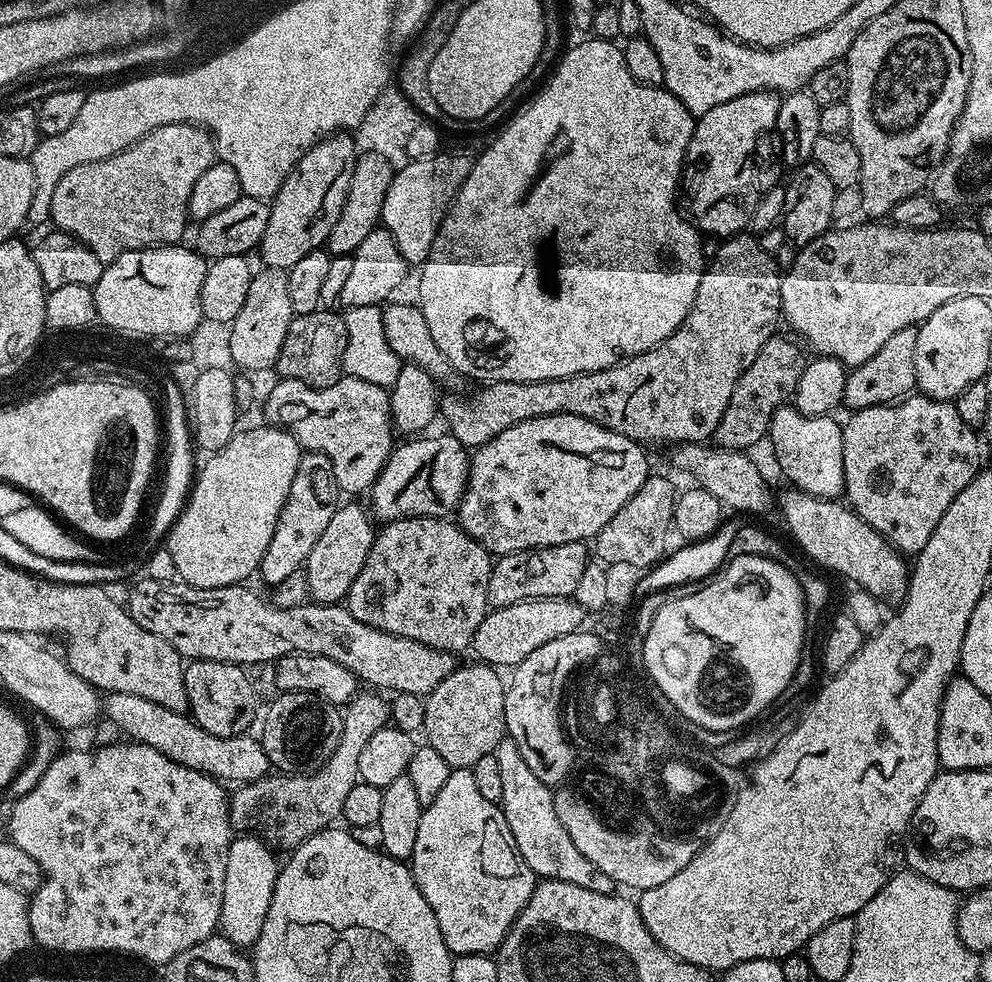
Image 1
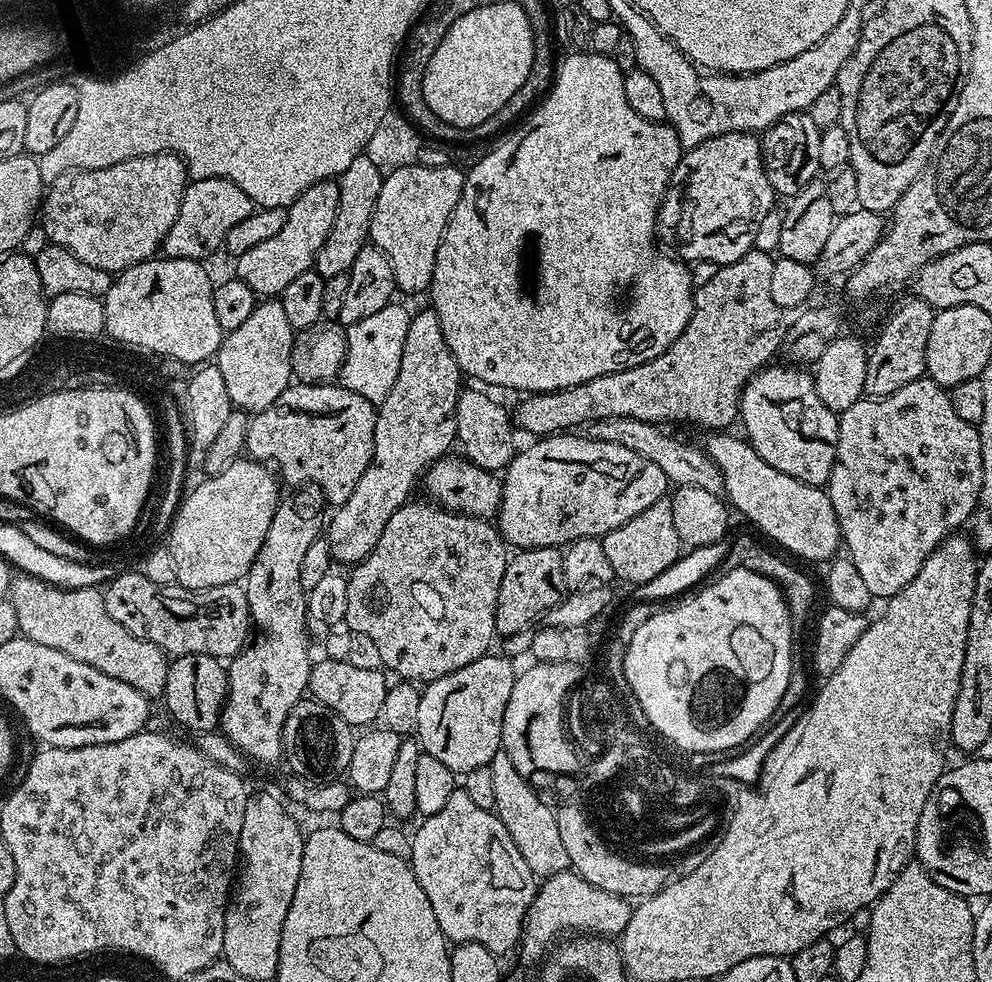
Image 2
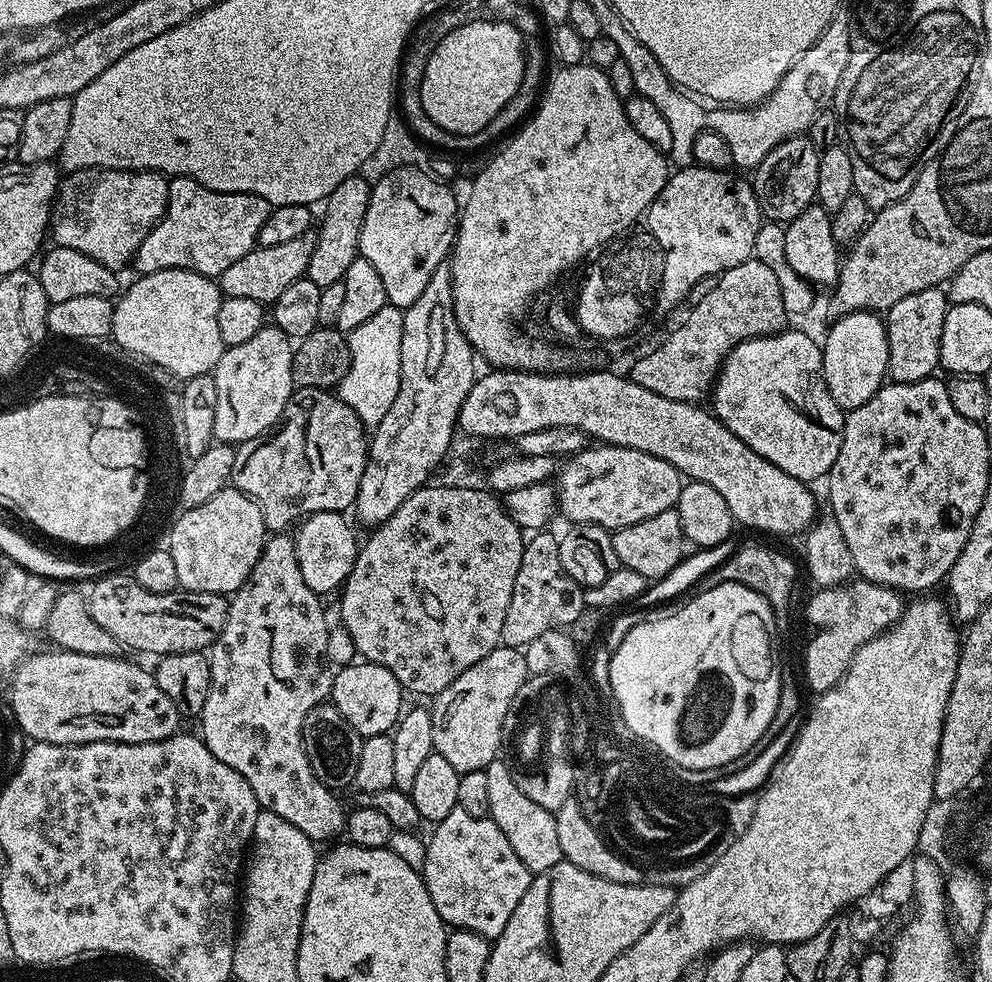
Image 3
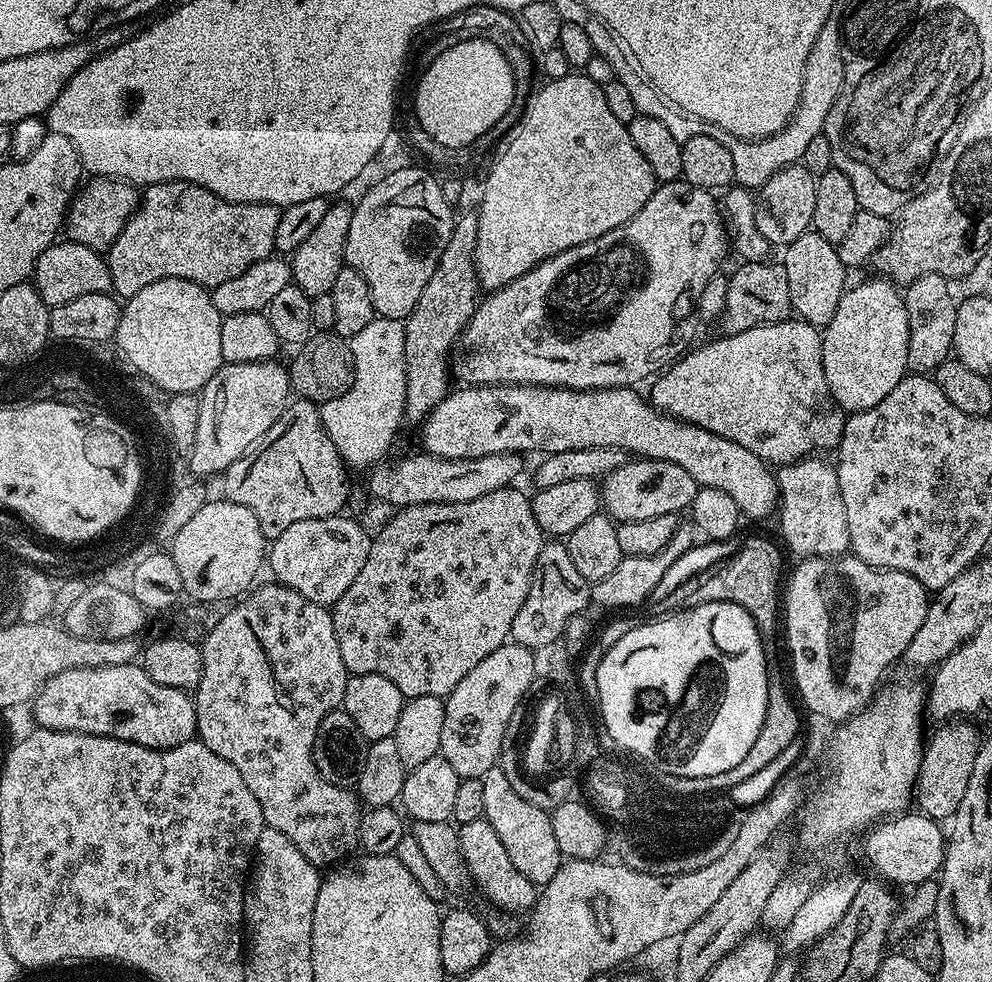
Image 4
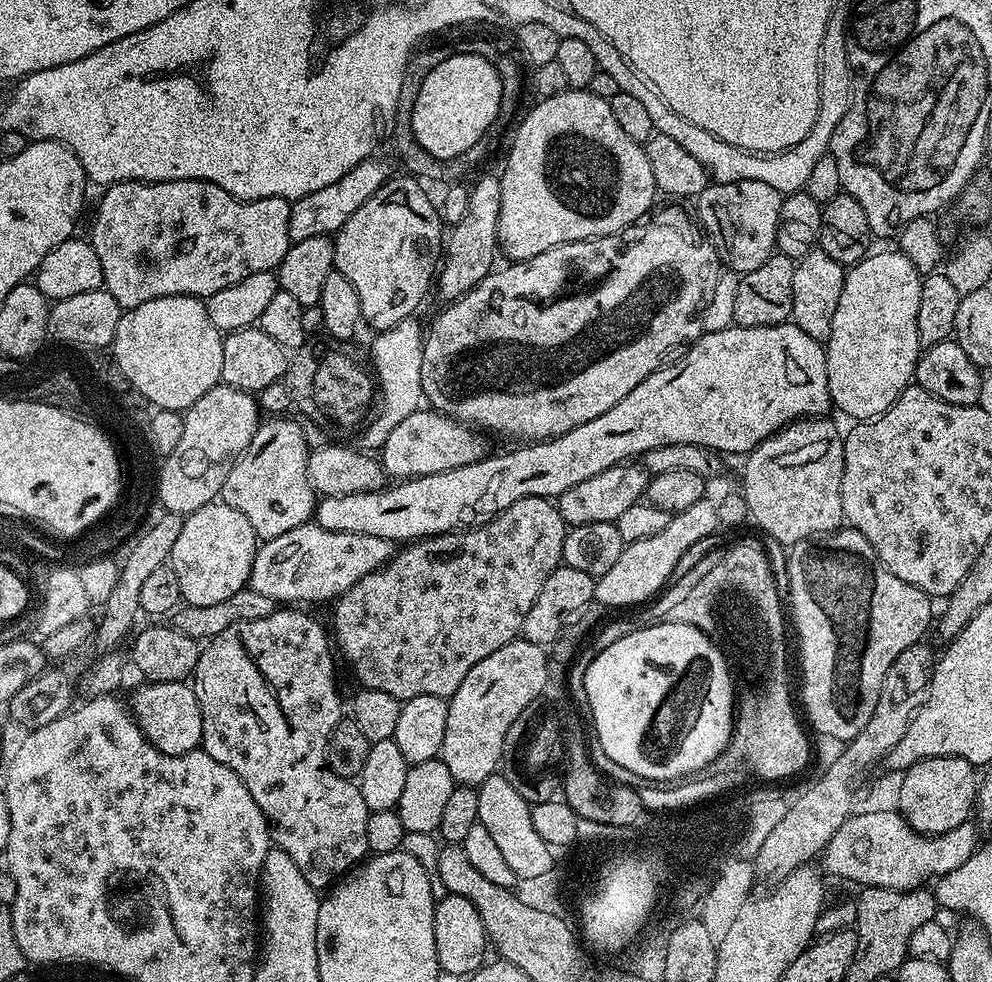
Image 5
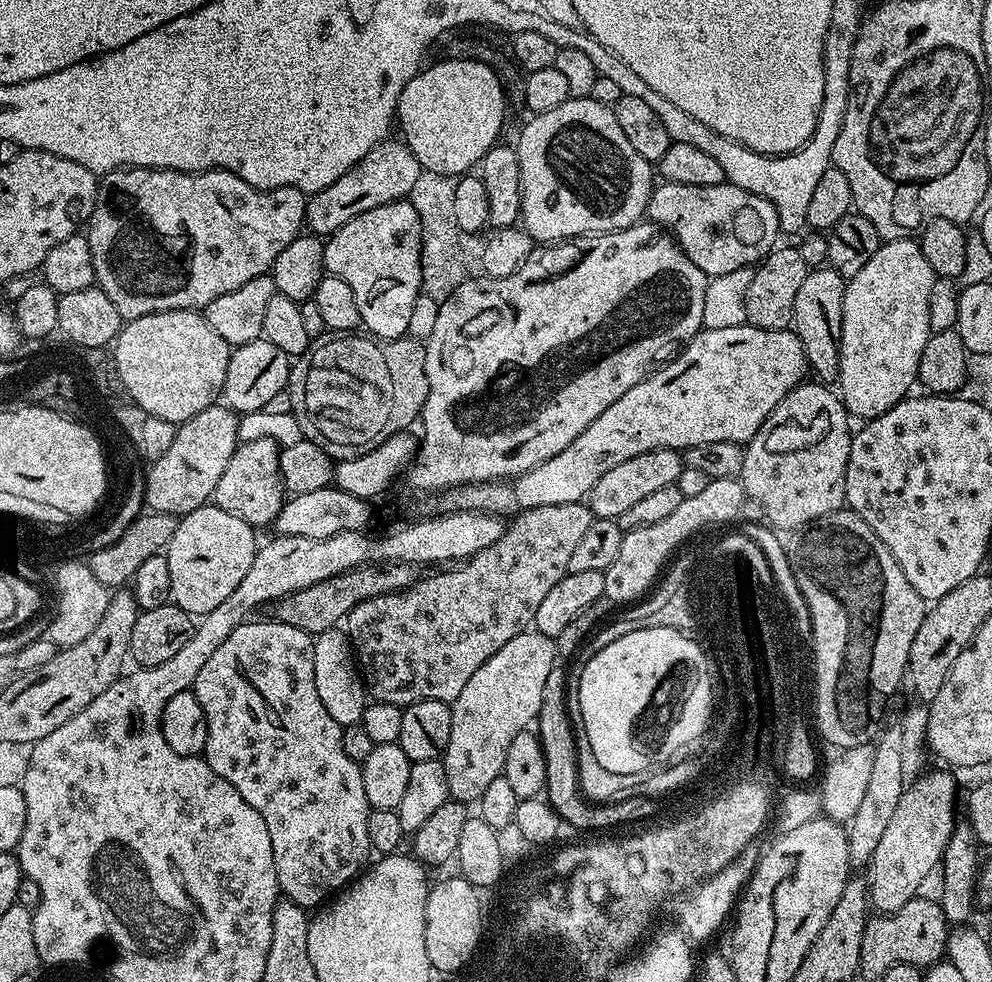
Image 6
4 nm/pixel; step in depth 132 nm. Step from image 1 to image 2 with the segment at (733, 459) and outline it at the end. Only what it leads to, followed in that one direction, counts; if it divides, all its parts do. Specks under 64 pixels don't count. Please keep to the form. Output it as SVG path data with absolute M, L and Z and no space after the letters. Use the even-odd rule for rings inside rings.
M602 418L590 422L586 426L586 435L598 442L614 442L618 446L626 446L626 450L634 450L634 454L642 454L654 466L662 469L662 474L676 486L698 486L701 490L710 490L720 494L724 490L724 475L718 466L709 458L703 447L695 448L692 444L683 444L676 436L664 432L661 425L651 424L638 418Z

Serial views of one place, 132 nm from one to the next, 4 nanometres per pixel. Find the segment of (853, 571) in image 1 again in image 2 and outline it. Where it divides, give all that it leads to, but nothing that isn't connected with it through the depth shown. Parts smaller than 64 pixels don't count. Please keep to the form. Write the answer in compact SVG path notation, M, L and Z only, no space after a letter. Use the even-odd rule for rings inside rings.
M724 430L717 431L706 443L706 451L709 458L718 466L718 470L724 475L723 495L727 503L733 509L736 508L752 524L757 524L766 535L769 536L773 545L781 544L785 553L793 552L804 560L824 560L828 562L841 551L842 541L840 539L840 527L838 518L834 514L834 506L830 502L827 491L815 484L807 484L798 478L790 478L790 474L782 474L774 470L759 454L752 449L747 439L739 435L727 436L729 433Z

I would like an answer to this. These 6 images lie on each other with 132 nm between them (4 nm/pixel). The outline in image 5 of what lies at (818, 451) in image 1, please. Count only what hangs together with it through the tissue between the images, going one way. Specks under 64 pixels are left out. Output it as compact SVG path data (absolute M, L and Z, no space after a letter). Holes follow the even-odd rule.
M791 322L771 324L765 328L731 326L717 332L705 331L687 345L677 364L672 362L659 368L650 374L650 378L638 382L638 386L634 386L634 390L630 390L618 406L610 406L606 414L598 414L598 418L590 418L590 422L582 422L582 426L574 426L574 430L566 434L552 440L516 446L513 452L500 452L497 456L489 454L483 460L470 462L470 466L458 466L442 474L414 476L393 483L396 484L393 488L385 486L366 494L323 497L317 503L314 520L326 530L370 534L374 538L386 538L393 542L411 542L422 540L425 536L440 536L444 532L481 528L502 514L506 506L514 506L514 502L527 496L558 498L570 490L570 486L578 486L578 482L586 482L594 478L594 474L602 474L616 464L643 457L644 452L654 450L654 446L690 442L694 446L711 448L717 454L747 454L795 420L824 418L833 411L828 389L827 357L821 341L810 338L810 334Z

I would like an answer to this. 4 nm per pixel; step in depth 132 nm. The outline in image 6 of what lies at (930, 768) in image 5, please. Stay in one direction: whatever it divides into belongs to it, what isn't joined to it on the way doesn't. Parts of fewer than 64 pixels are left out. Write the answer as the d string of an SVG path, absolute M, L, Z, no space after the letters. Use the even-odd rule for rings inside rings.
M925 771L905 787L898 806L874 849L871 863L866 868L868 899L871 907L880 914L898 911L906 902L921 895L920 887L928 875L939 869L946 842L956 829L956 780L948 772Z

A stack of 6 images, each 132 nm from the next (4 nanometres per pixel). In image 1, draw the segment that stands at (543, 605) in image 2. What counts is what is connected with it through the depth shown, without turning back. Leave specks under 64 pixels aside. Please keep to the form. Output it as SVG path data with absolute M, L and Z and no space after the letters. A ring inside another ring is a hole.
M583 540L545 548L527 548L499 557L493 563L490 574L489 605L492 608L501 608L523 600L555 596L575 597L576 587L582 579L582 570L586 570L589 562L590 548Z

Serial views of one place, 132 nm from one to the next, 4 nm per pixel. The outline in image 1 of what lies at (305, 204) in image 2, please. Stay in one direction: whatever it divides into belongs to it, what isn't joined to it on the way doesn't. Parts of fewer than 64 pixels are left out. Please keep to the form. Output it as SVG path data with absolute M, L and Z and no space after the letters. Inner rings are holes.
M348 134L323 137L302 154L270 201L270 222L266 222L266 234L258 249L264 268L290 269L315 248L327 245L330 230L334 230L334 222L342 214L357 155L356 144Z

